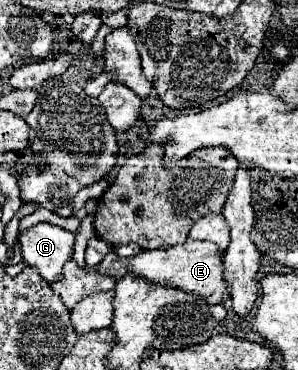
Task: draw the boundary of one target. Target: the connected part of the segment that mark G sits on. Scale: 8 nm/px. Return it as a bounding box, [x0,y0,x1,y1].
[19,222,73,282]

